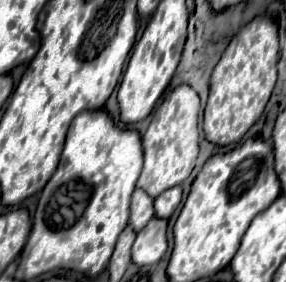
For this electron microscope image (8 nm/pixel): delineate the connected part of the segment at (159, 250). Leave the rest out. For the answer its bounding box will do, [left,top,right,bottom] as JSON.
[133,218,167,266]

